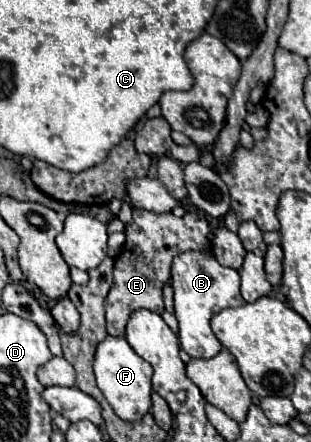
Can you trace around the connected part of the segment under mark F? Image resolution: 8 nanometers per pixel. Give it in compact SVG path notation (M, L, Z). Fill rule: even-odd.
M106 337L98 349L94 359L94 375L100 391L108 399L114 413L124 421L140 421L150 411L150 395L152 395L152 365L146 363L122 337Z

